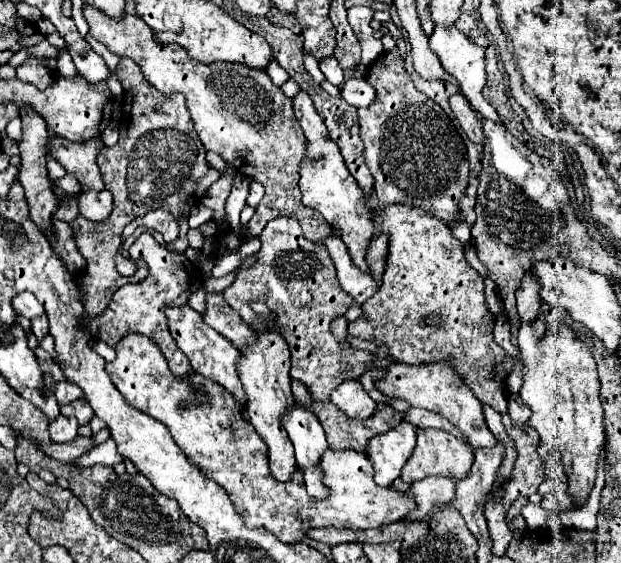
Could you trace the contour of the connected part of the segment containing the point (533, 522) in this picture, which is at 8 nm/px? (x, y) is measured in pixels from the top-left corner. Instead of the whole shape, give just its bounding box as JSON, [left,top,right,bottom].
[522,504,550,528]

